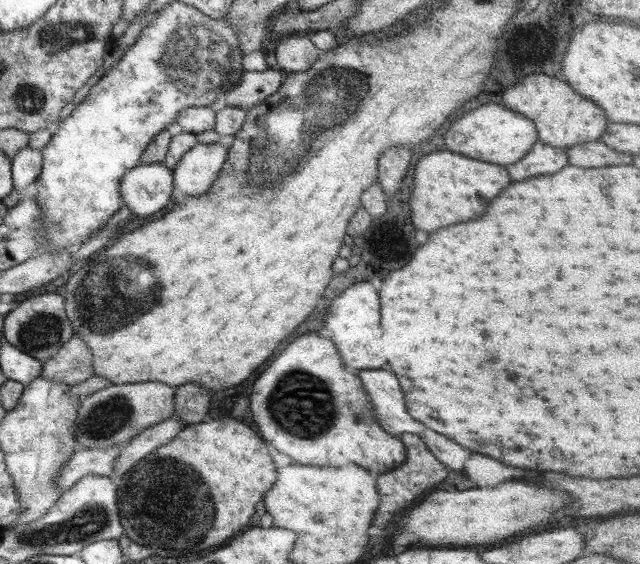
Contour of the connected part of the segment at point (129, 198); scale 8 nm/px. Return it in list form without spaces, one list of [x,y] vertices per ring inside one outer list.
[[[138,164],[124,172],[118,184],[121,205],[126,205],[131,215],[146,217],[160,211],[172,189],[172,170],[163,164]]]

